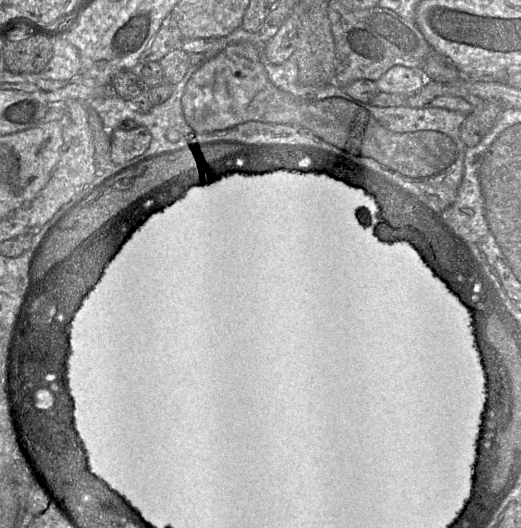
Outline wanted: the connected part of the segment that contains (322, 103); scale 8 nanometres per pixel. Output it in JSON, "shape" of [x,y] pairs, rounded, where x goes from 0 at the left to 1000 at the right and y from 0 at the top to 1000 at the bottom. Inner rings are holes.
{"shape":[[[459,51],[428,72],[417,72],[415,85],[392,100],[393,110],[376,125],[369,125],[357,136],[351,150],[332,161],[328,182],[311,197],[294,201],[290,208],[273,216],[253,206],[253,197],[246,197],[226,180],[182,186],[175,191],[155,191],[167,205],[179,206],[194,223],[198,239],[205,246],[217,246],[240,227],[253,227],[265,239],[284,244],[290,254],[290,267],[284,280],[265,299],[282,299],[296,292],[345,284],[374,273],[409,269],[409,267],[453,267],[470,273],[555,273],[555,275],[589,275],[618,280],[631,288],[664,295],[685,309],[697,311],[735,331],[747,341],[762,347],[774,356],[798,367],[812,383],[829,392],[843,403],[848,403],[873,379],[881,354],[891,331],[891,305],[896,275],[883,258],[883,244],[893,218],[850,205],[793,205],[785,201],[764,203],[720,203],[708,195],[691,193],[666,180],[658,167],[645,157],[630,159],[620,165],[601,165],[580,161],[572,152],[572,127],[562,114],[551,114],[537,123],[526,123],[516,117],[509,102],[511,81],[501,76],[495,63],[480,63]]]}

